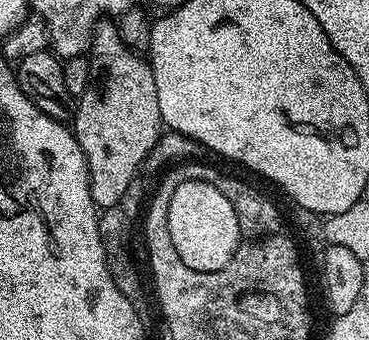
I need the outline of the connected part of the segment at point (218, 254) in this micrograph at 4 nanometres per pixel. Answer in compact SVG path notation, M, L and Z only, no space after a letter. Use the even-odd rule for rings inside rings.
M187 180L183 185L176 187L175 194L171 198L171 205L166 208L166 225L172 236L172 246L176 246L176 252L180 254L180 258L184 258L184 266L192 266L192 270L197 272L215 272L228 266L228 262L234 256L234 251L238 249L243 239L240 222L237 221L232 202L214 186L204 181Z

